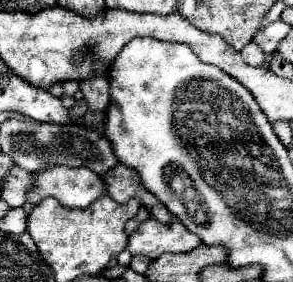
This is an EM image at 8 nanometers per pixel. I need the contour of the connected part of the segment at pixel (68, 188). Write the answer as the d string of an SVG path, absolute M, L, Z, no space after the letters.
M52 167L44 175L36 175L36 191L28 201L38 205L46 197L54 197L62 207L86 209L96 199L106 195L106 185L100 175L86 167Z

